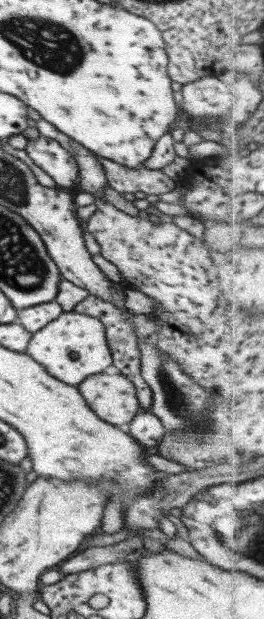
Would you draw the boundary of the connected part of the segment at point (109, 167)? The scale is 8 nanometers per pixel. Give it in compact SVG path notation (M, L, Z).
M94 155L103 168L107 185L121 195L135 192L158 195L170 192L176 186L176 182L164 175L160 169L131 169Z

